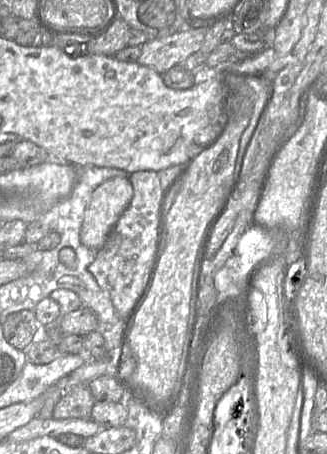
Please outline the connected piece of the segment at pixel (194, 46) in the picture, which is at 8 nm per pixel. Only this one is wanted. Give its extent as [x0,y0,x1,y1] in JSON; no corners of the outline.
[138,28,206,74]

